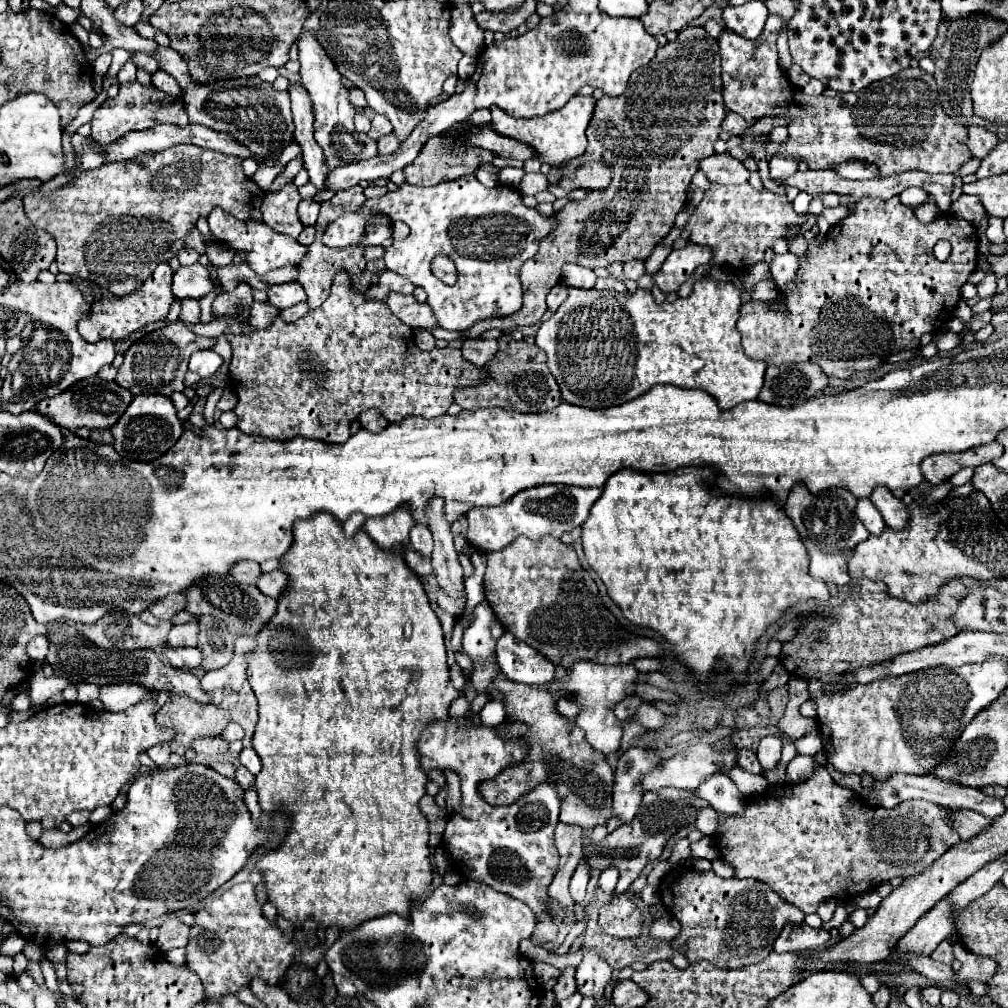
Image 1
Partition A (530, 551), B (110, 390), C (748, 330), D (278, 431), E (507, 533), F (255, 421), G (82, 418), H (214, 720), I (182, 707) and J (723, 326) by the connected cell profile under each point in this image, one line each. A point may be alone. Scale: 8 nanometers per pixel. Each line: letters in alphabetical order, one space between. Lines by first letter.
A
B G
C
D F
E
H I
J

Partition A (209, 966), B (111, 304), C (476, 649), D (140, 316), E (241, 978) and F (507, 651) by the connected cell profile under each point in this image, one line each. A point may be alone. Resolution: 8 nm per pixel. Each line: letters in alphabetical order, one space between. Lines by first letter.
A E
B D
C
F

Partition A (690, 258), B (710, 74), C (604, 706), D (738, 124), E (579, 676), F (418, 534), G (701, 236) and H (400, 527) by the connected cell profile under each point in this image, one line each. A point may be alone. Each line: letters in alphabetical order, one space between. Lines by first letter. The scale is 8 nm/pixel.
A
B
C E
D
F
G
H

